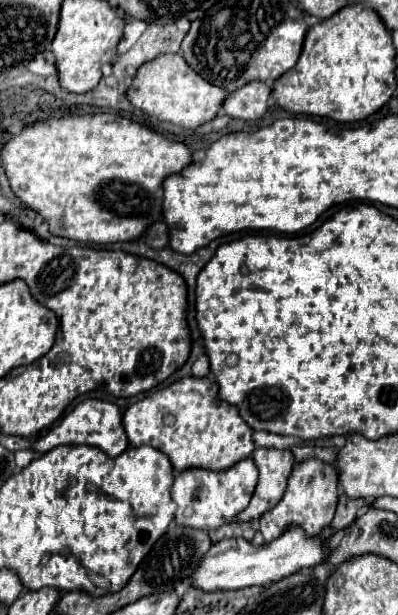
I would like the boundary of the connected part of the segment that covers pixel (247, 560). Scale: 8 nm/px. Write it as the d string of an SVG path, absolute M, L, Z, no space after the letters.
M292 527L284 531L278 539L266 545L250 545L244 539L224 539L214 543L206 555L202 555L200 565L190 575L190 585L212 593L226 589L242 589L250 585L266 585L272 581L280 581L302 567L316 567L324 561L326 553L322 551L324 541L320 537L306 537L300 527Z

